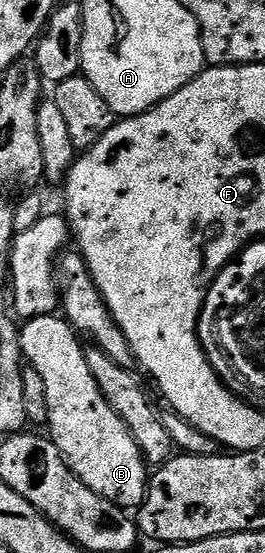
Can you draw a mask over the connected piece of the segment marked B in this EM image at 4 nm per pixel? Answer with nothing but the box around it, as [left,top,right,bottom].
[21,315,148,511]

